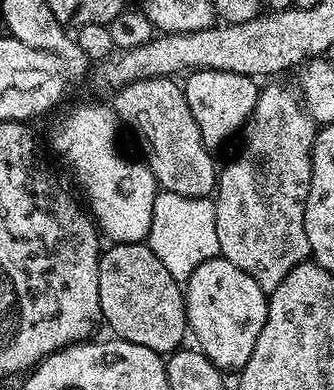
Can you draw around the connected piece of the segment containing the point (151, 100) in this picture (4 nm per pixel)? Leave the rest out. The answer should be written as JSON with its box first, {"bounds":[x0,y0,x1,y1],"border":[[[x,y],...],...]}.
{"bounds":[111,77,218,198],"border":[[[172,77],[144,78],[122,86],[112,95],[111,105],[118,119],[137,133],[146,166],[155,176],[158,187],[179,196],[208,198],[217,189],[218,163],[213,163],[210,147],[203,144],[199,124],[187,108],[182,83]]]}

